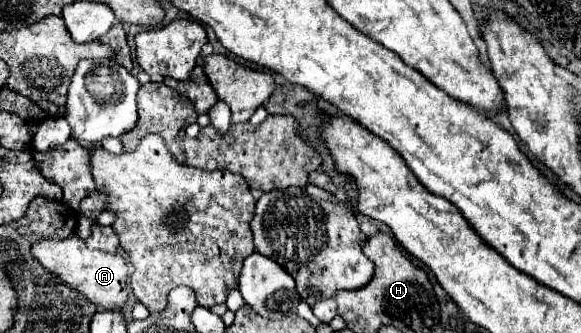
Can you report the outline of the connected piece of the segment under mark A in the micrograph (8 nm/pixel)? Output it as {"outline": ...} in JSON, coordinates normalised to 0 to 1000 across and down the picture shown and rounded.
{"outline":[[[126,703],[112,721],[71,721],[57,733],[57,769],[95,829],[102,829],[112,853],[146,883],[160,913],[181,931],[208,931],[219,913],[225,865],[219,853],[219,787],[198,757],[153,751],[146,727]]]}

